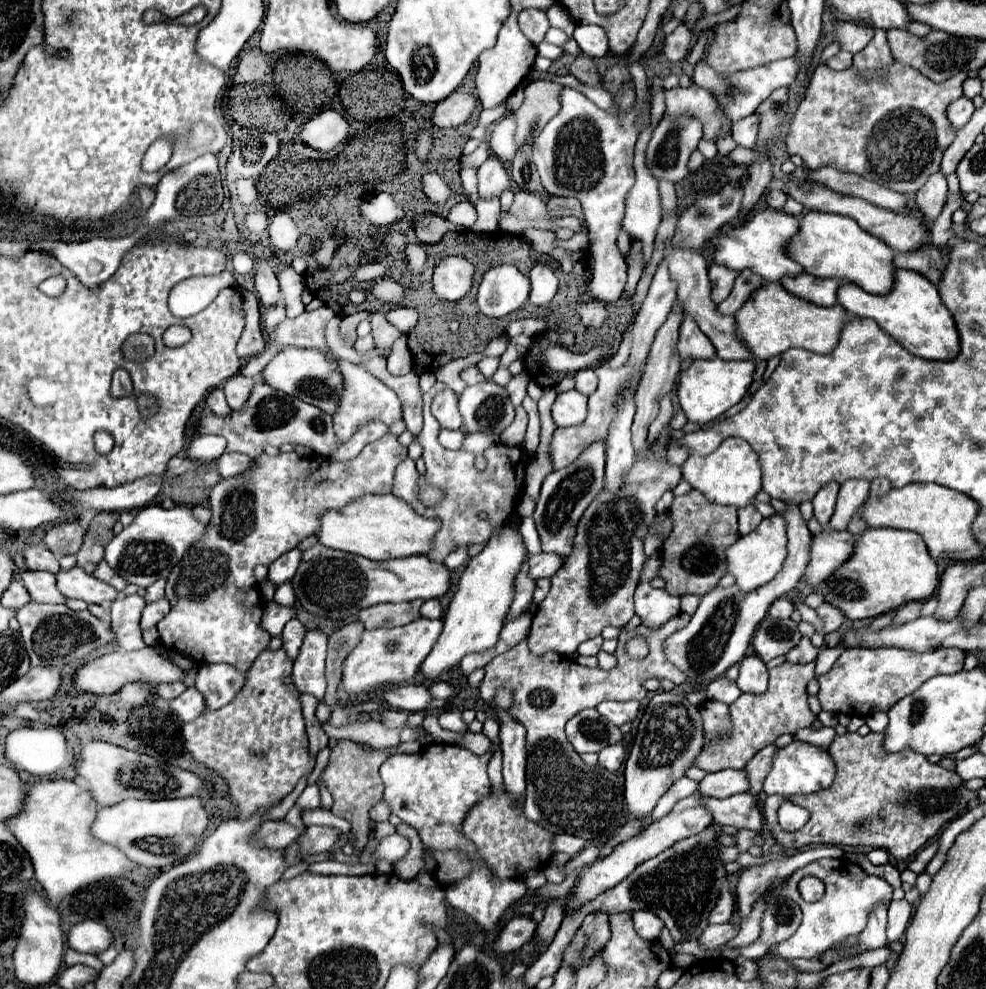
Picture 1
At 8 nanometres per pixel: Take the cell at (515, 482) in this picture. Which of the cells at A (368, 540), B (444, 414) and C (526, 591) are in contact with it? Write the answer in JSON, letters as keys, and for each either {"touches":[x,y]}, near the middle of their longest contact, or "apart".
{"A":{"touches":[421,516]},"B":{"touches":[430,410]},"C":"apart"}

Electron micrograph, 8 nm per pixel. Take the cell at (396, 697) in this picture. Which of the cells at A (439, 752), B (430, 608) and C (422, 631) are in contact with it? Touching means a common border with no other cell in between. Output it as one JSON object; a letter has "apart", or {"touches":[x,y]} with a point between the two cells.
{"A":"apart","B":"apart","C":{"touches":[394,684]}}

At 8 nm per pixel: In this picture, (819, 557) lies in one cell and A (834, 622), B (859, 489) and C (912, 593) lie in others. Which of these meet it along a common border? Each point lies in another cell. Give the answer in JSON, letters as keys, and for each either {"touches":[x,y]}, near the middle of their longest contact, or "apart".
{"A":"apart","B":{"touches":[835,529]},"C":{"touches":[840,564]}}

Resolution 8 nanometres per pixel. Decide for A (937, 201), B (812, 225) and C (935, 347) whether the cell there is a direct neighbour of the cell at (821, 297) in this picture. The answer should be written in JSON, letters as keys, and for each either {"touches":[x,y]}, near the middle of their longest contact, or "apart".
{"A":"apart","B":{"touches":[823,277]},"C":{"touches":[836,292]}}

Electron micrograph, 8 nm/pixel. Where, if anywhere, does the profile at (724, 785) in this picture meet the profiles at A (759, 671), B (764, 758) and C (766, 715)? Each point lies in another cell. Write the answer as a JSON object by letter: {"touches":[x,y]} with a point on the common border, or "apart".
{"A":"apart","B":{"touches":[748,779]},"C":{"touches":[724,769]}}

